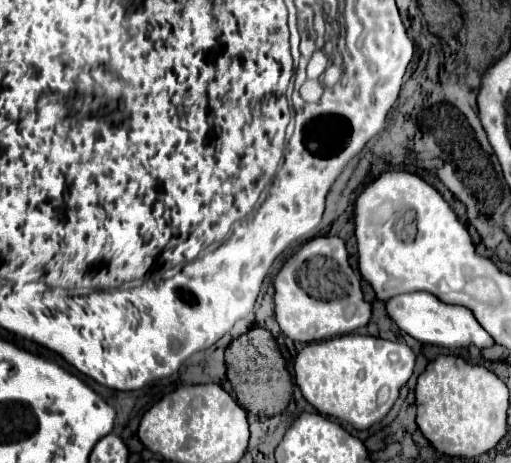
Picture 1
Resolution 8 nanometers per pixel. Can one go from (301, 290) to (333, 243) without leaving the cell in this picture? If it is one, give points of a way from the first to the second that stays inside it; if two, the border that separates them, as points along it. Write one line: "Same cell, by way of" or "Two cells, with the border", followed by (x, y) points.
Same cell, by way of (295, 289), (290, 280), (297, 260)

